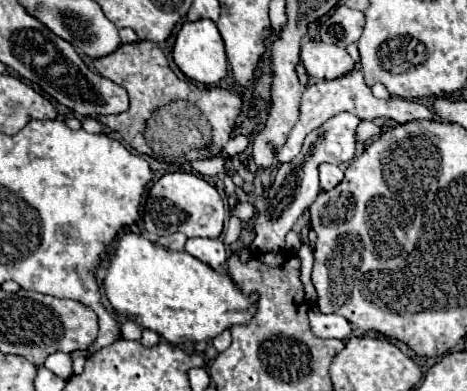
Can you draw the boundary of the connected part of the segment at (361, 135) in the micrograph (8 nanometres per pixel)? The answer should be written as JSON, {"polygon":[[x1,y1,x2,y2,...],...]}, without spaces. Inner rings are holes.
{"polygon":[[361,121,357,127,357,141,369,141,381,133,381,127,377,127,373,121]]}

